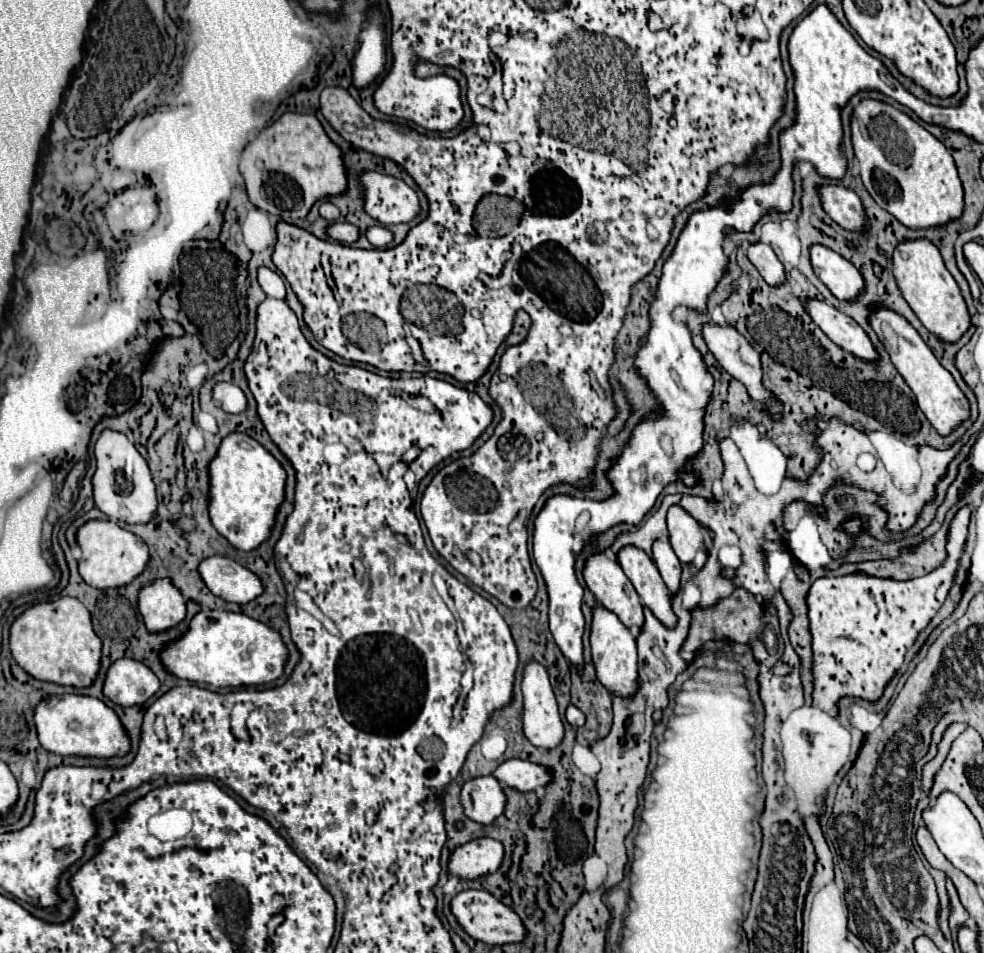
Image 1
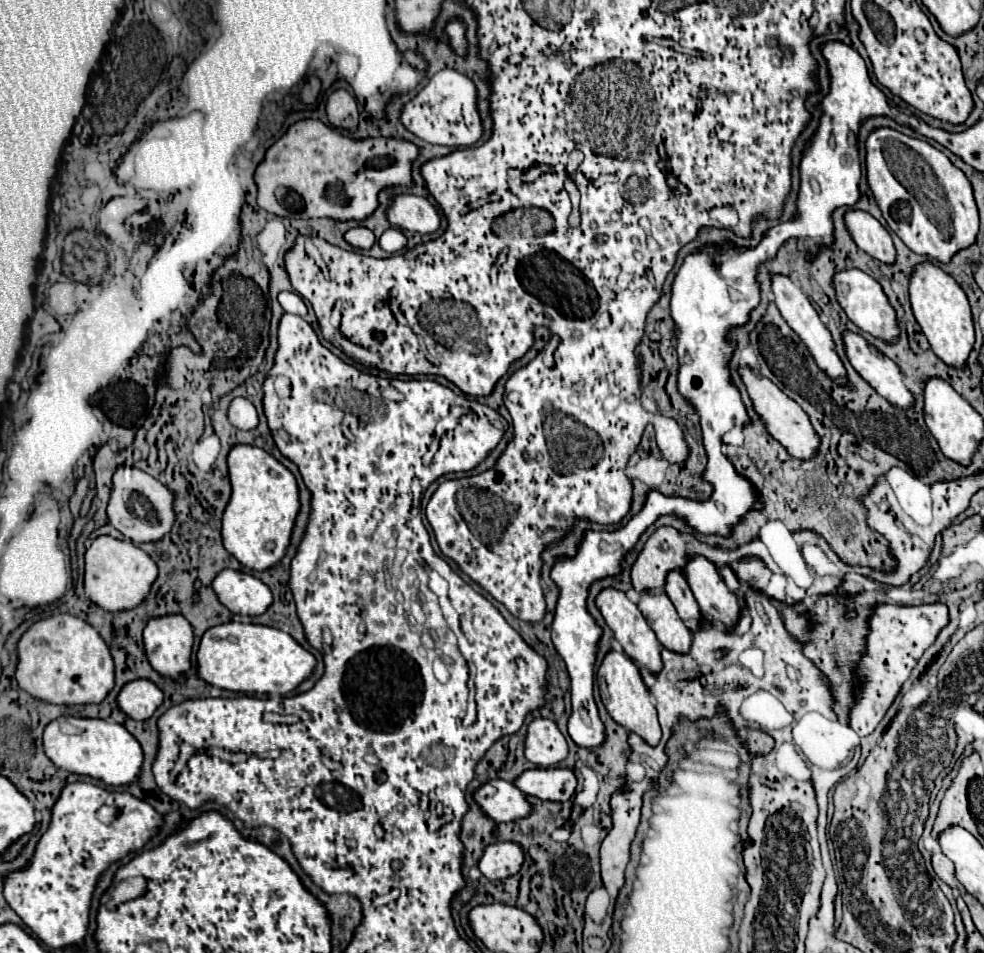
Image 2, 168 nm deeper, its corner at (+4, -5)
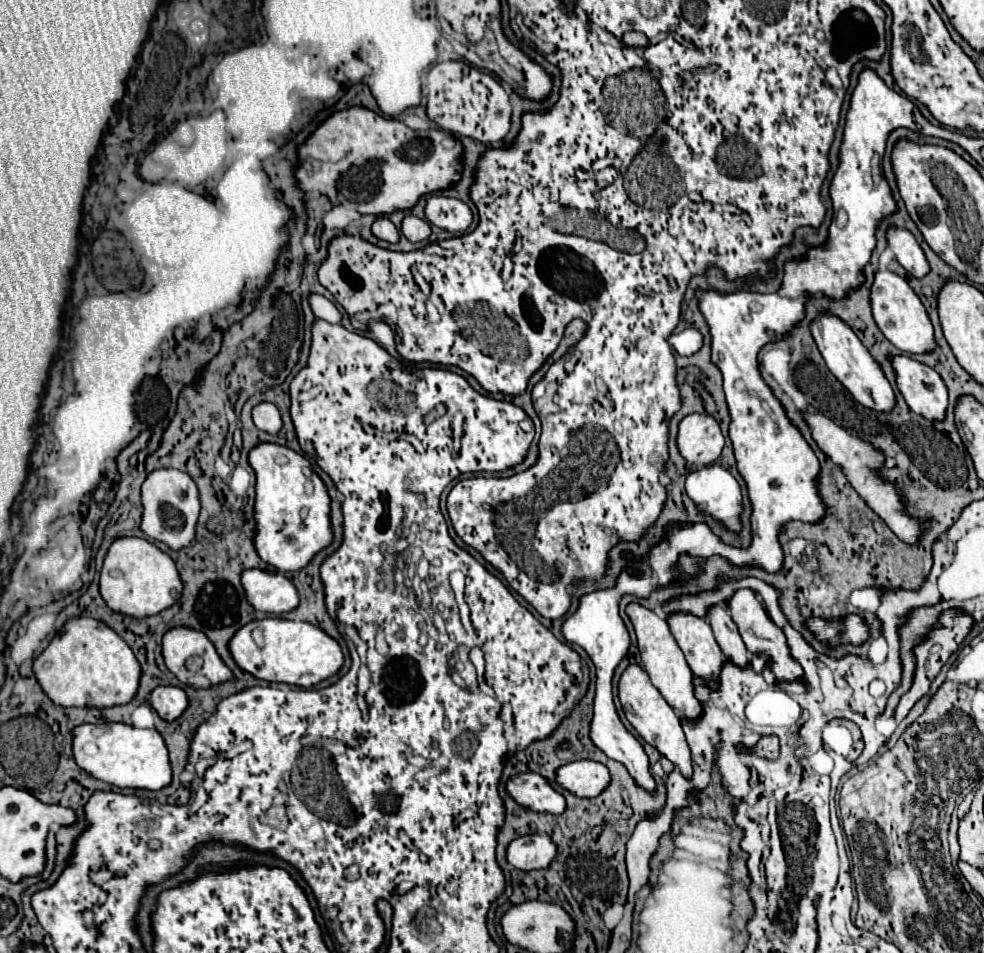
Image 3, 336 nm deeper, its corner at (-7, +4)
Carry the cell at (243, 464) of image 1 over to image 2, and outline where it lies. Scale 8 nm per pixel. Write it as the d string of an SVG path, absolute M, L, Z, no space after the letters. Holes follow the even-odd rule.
M233 446L229 456L231 498L221 520L221 540L243 566L265 570L277 564L289 546L289 534L299 512L299 490L295 476L271 454L257 446Z

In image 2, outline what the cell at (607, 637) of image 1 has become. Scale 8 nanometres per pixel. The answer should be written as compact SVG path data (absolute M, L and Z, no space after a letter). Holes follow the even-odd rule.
M611 648L605 654L605 658L601 660L601 664L597 668L597 686L599 686L599 694L601 694L601 700L603 700L609 716L623 728L639 734L647 744L657 746L657 742L661 740L661 728L657 722L657 710L653 704L653 698L651 698L645 682L641 680L639 668L623 650Z

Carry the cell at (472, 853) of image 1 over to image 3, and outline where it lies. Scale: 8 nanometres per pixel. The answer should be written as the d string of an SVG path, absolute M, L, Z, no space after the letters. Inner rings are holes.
M526 835L518 837L508 847L508 861L520 871L546 869L556 857L556 843L548 835Z

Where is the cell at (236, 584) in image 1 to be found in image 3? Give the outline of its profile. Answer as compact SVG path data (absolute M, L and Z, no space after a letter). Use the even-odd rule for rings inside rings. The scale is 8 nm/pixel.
M248 569L242 573L246 599L256 611L288 613L298 607L300 597L292 581L274 569Z

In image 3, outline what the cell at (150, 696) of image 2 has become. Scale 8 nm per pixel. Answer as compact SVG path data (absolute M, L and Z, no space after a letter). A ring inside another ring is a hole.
M158 687L152 693L152 707L164 721L176 721L188 709L188 697L180 687Z

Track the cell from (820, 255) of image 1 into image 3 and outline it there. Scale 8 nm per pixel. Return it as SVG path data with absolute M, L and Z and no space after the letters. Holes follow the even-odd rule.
M878 271L874 277L874 285L872 285L872 313L874 319L880 327L880 331L884 333L884 337L896 345L900 351L908 353L908 355L920 355L920 353L930 353L936 349L936 341L934 341L934 327L932 321L922 305L922 301L918 299L918 295L912 291L912 287L906 283L906 279L902 279L900 275L892 273L892 271Z

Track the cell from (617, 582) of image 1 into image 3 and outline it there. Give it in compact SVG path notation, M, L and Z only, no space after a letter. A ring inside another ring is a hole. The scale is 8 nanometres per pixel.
M638 603L628 605L626 613L632 619L632 625L634 625L634 631L636 631L636 637L638 637L638 649L640 649L640 655L642 655L642 663L644 663L644 669L646 669L652 685L662 693L666 703L682 719L686 719L688 723L696 723L702 717L702 705L694 695L694 683L692 683L694 675L692 675L686 659L684 659L684 653L680 651L676 639L672 637L668 623L664 619L660 619L656 613L652 613L650 609L646 609Z

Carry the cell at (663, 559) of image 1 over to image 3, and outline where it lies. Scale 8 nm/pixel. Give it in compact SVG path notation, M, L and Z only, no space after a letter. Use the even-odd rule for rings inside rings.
M722 605L710 607L708 623L710 623L714 637L722 649L722 653L726 655L726 659L738 667L746 667L750 663L748 651L746 651L746 645L738 633L738 627L734 625L728 609Z

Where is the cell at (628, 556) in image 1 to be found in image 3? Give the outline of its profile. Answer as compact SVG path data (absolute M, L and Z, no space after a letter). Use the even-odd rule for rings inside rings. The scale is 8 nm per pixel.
M690 613L670 615L668 625L694 675L704 679L712 691L718 691L720 671L726 657L714 639L712 627L704 619Z

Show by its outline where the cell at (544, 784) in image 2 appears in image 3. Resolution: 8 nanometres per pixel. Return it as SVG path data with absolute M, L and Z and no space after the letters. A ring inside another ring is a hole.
M574 761L556 771L556 781L578 797L598 797L610 785L610 771L598 761Z

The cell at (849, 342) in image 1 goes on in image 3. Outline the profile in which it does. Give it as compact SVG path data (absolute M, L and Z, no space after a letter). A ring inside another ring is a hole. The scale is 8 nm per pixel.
M908 355L892 357L892 365L898 375L898 389L908 407L928 421L944 421L948 389L942 377L928 365L922 365Z

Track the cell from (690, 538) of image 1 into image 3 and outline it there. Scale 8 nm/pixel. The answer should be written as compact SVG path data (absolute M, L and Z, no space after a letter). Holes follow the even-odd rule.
M740 589L734 593L734 597L728 601L728 611L734 617L734 623L738 625L738 631L744 639L746 649L752 655L764 655L768 659L768 667L774 673L778 683L802 683L804 681L804 669L802 665L790 655L790 647L786 643L784 633L772 623L772 619L768 617L766 609L762 607L762 603L758 601L758 597L750 591L750 589Z

